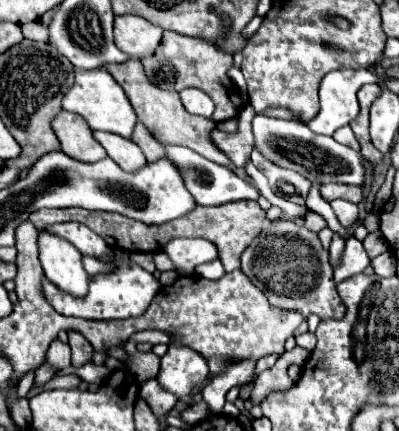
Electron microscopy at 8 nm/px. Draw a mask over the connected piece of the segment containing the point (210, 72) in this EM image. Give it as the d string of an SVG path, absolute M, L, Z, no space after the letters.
M166 30L162 44L156 50L156 56L150 56L150 60L142 60L142 64L144 64L146 76L152 80L152 84L160 86L162 90L180 92L182 88L192 86L192 88L206 92L216 104L216 112L212 116L214 122L234 118L234 114L238 114L242 108L242 100L238 96L238 86L226 74L226 70L232 66L232 54L220 50L214 44L208 44L206 40L180 36L176 32Z

